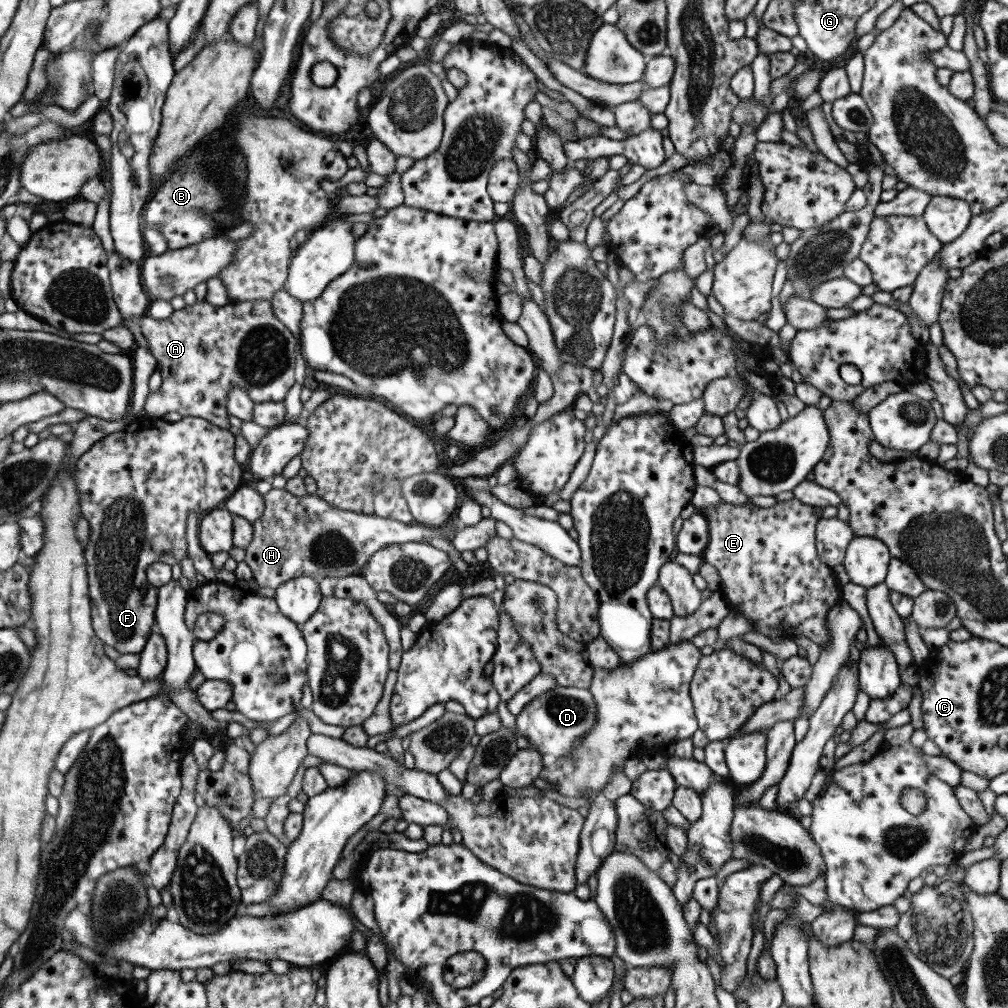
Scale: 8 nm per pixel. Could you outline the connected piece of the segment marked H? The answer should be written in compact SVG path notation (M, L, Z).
M269 489L263 496L264 509L252 523L251 543L245 548L243 563L251 570L252 580L258 587L277 589L287 580L309 576L318 582L326 577L353 576L371 555L389 545L419 543L431 536L443 536L453 527L403 524L363 513L339 510L316 494L293 496L285 489Z

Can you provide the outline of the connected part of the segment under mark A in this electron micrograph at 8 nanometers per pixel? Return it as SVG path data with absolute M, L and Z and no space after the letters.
M268 300L231 302L223 306L213 306L205 301L196 301L174 310L165 320L153 320L148 316L140 318L141 334L147 341L147 349L157 361L156 370L161 376L157 391L148 393L144 400L145 414L161 419L167 412L177 412L182 417L197 417L221 429L229 428L228 412L222 398L233 384L240 386L252 403L279 402L295 382L294 353L297 341L272 311Z

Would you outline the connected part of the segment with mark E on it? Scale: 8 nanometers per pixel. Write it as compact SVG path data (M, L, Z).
M794 498L777 501L768 508L750 506L729 505L721 501L700 511L708 526L707 545L700 554L702 563L711 564L717 570L719 591L733 612L753 623L755 632L767 637L768 629L779 629L787 634L797 630L821 648L828 643L827 614L841 600L841 590L835 585L830 568L820 562L816 554L814 528L820 517L813 513L813 506L801 504Z

